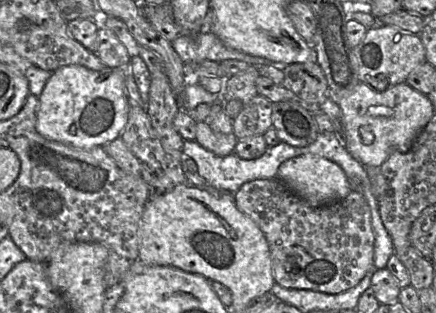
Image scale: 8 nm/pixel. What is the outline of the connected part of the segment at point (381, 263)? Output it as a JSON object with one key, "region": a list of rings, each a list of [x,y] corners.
{"region":[[[361,181],[371,212],[371,224],[374,232],[374,265],[375,268],[382,269],[386,267],[389,258],[394,254],[394,246],[380,218],[377,200],[372,193],[370,181]]]}

